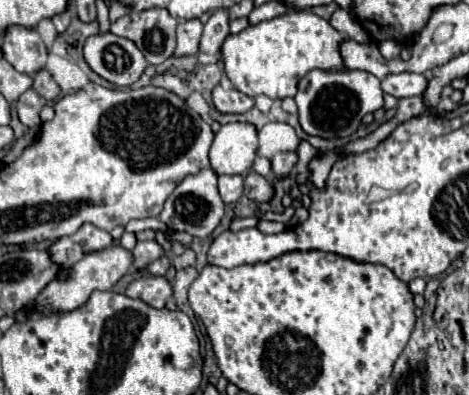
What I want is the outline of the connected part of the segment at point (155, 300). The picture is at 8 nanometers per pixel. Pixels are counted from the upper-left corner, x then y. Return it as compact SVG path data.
M142 276L128 286L126 296L140 298L154 308L164 308L166 300L172 296L172 284L166 276Z

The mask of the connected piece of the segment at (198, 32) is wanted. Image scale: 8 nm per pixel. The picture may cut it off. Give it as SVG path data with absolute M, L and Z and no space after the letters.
M198 18L194 20L184 20L178 24L178 46L176 46L176 56L188 56L198 52L200 36L202 36L202 22Z

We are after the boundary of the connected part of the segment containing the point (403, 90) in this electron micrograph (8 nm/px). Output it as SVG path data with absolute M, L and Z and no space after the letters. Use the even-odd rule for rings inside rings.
M402 72L402 74L390 74L382 80L382 90L396 96L396 98L408 98L424 94L426 90L426 76L414 74L414 72Z

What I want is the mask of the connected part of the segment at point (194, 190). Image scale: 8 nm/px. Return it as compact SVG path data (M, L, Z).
M206 168L196 176L188 176L184 182L178 184L178 188L166 200L164 210L160 214L160 220L172 230L182 230L182 232L188 232L188 234L198 236L198 238L208 236L220 224L220 220L224 216L222 214L224 202L218 194L216 180L218 180L218 176L214 174L212 168Z

